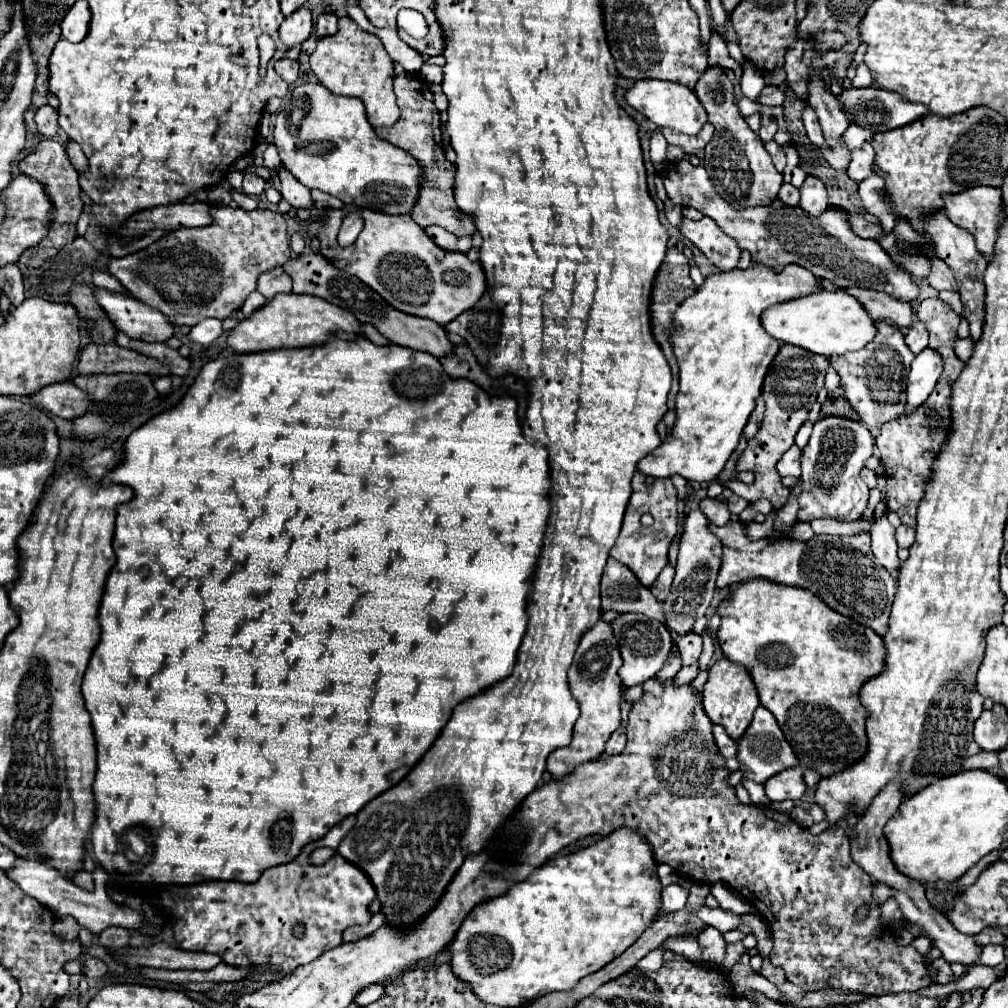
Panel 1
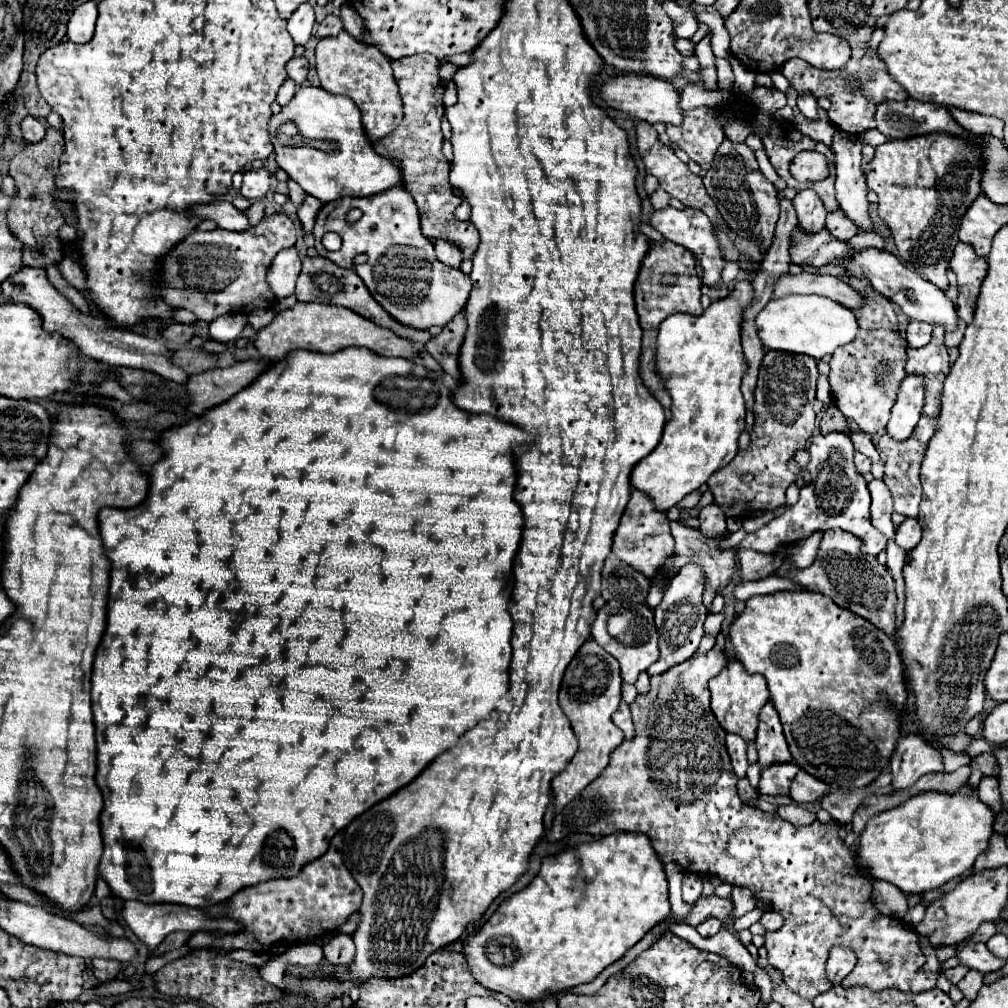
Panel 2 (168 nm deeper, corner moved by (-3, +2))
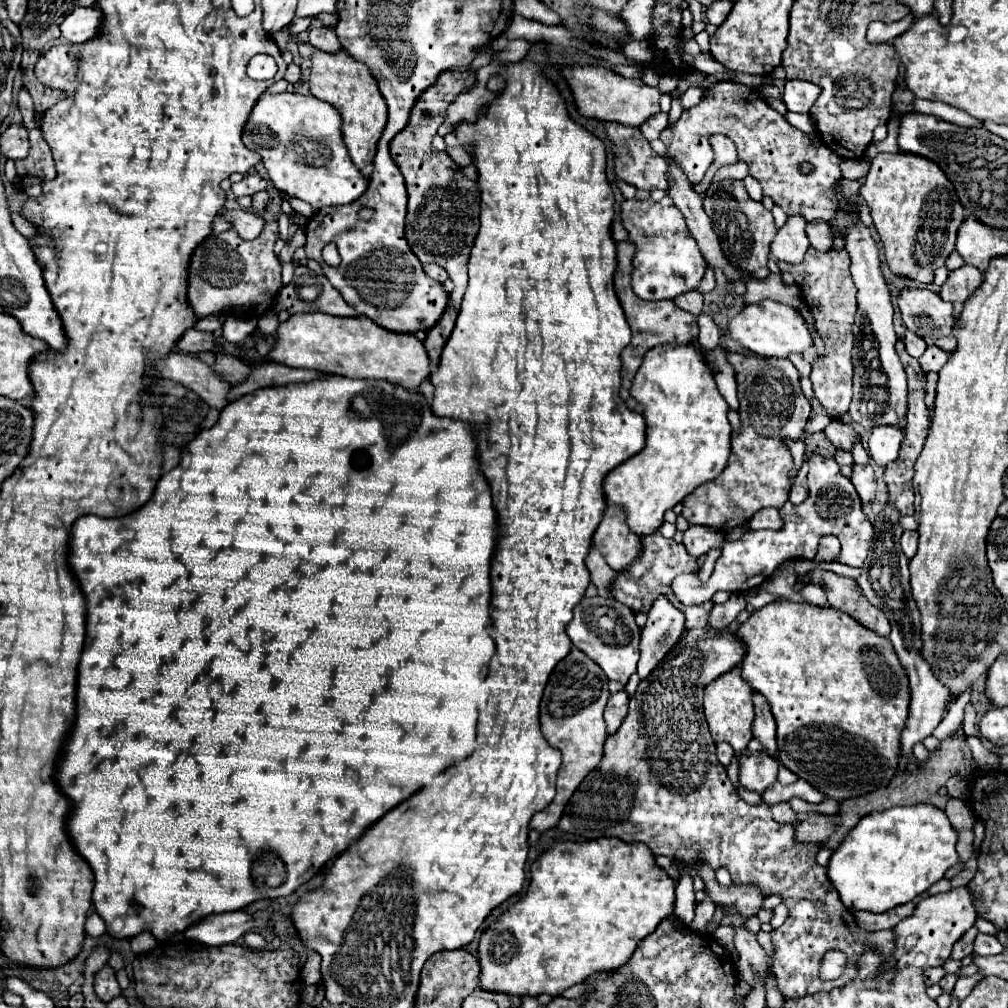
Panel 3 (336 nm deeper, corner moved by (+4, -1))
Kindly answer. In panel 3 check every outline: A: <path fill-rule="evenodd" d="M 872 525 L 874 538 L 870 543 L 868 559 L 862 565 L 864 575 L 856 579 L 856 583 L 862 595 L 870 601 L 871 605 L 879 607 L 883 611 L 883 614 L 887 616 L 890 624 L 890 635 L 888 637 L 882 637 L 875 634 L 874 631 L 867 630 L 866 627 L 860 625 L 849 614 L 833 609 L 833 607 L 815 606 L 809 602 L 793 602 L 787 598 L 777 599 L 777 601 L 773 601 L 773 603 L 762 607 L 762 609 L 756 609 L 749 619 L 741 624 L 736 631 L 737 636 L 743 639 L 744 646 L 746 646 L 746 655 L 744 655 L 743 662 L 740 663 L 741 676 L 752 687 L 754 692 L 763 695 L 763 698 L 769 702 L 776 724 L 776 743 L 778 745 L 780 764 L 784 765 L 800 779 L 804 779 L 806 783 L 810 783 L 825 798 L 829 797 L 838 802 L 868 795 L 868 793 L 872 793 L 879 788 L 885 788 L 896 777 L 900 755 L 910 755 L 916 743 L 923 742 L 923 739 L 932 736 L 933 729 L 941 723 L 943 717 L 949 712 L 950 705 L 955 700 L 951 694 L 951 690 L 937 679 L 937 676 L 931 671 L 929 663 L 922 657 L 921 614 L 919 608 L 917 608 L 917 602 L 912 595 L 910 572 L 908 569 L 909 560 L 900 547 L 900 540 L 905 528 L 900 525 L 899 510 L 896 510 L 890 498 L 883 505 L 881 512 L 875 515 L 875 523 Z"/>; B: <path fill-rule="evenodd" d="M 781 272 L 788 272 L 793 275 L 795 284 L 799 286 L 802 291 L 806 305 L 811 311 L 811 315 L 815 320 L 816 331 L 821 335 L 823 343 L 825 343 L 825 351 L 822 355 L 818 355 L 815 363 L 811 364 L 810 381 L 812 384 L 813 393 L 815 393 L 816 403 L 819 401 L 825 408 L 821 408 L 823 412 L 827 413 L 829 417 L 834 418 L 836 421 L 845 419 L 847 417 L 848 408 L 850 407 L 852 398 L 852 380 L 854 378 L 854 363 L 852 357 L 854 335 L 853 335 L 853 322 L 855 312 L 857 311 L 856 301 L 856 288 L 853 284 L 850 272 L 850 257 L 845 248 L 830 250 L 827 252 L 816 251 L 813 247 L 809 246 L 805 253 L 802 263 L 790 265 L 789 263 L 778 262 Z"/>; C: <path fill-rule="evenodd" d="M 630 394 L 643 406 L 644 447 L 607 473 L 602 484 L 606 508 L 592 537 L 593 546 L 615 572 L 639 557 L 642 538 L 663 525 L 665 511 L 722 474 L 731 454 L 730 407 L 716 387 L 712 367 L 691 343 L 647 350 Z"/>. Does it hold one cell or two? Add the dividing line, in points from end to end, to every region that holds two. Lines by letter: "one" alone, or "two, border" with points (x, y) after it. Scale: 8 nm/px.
A: two, border (888, 637), (907, 675), (910, 690), (907, 718), (899, 736), (901, 754)
B: one
C: two, border (606, 506), (610, 504), (616, 505), (624, 514), (627, 526), (642, 537)

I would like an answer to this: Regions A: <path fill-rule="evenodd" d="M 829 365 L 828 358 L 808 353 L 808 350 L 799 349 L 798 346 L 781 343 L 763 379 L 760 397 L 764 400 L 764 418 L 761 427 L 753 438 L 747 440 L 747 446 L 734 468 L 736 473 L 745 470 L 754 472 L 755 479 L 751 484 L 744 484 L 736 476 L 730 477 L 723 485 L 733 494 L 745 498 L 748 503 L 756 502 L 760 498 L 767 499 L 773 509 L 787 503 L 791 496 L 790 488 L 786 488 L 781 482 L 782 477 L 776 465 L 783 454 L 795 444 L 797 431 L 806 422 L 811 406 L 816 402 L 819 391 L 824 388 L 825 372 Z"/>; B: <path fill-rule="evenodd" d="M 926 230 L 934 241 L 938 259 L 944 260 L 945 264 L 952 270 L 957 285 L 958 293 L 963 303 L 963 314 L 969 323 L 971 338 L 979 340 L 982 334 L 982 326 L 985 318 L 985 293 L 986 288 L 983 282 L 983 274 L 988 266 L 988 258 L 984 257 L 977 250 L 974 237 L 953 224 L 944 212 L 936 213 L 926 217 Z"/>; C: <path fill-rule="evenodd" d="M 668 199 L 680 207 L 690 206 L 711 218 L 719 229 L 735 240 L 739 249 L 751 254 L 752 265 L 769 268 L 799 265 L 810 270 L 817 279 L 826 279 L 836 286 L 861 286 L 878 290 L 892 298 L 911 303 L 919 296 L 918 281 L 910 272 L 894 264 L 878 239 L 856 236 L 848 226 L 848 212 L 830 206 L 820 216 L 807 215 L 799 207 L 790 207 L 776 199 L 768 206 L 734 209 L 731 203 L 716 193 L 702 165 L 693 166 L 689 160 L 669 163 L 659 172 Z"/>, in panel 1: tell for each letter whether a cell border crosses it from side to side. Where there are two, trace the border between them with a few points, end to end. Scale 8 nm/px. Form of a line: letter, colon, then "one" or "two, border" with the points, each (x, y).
A: one
B: one
C: one

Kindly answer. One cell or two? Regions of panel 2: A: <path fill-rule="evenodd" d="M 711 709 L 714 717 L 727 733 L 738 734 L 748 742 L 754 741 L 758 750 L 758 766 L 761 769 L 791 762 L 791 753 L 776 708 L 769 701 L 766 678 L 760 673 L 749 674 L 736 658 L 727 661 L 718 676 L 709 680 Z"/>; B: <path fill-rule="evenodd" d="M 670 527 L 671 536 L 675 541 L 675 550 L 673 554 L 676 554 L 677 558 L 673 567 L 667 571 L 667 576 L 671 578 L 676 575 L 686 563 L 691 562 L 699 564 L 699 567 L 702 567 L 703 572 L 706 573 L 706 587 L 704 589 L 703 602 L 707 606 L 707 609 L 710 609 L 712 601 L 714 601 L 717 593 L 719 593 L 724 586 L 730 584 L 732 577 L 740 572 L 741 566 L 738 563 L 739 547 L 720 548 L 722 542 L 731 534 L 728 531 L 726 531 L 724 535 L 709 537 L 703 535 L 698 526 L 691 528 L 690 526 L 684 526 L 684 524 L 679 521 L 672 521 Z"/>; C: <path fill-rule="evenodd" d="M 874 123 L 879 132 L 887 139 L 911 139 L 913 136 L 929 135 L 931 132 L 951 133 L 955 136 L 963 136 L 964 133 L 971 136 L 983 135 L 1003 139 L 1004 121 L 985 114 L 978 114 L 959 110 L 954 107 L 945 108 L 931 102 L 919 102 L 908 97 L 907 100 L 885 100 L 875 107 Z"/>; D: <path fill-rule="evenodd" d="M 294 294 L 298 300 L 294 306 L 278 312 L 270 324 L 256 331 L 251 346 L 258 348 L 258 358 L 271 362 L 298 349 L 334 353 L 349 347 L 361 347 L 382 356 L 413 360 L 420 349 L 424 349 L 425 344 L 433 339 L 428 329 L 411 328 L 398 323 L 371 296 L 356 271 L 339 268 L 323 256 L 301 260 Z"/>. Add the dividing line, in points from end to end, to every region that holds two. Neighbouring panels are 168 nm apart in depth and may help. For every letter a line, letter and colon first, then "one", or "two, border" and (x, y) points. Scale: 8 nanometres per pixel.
A: two, border (769, 701), (761, 708), (758, 714), (758, 723), (753, 740)
B: one
C: two, border (949, 109), (948, 111), (953, 119), (964, 132)
D: two, border (298, 301), (334, 303), (339, 306), (348, 307), (363, 317), (412, 341), (420, 348)

